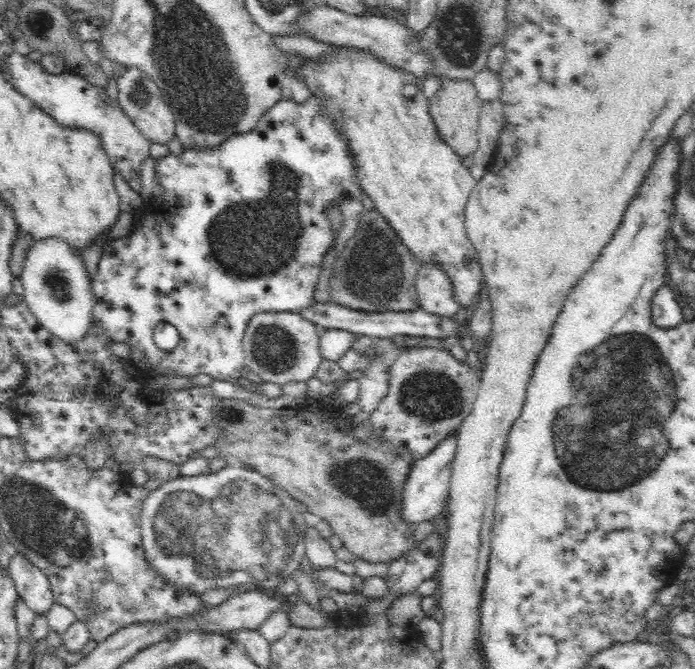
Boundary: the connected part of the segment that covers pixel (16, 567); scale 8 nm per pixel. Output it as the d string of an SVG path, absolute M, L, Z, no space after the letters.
M18 551L10 553L6 574L26 604L37 613L45 613L53 605L48 577L44 571Z

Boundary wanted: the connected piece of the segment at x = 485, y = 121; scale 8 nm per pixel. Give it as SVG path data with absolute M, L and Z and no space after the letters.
M490 100L484 101L479 116L479 129L477 130L478 146L472 154L473 166L469 168L470 173L476 179L479 179L486 172L494 158L500 126L502 126L500 108L496 110Z

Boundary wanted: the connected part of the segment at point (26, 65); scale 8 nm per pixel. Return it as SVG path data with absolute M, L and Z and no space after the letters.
M11 50L8 55L8 71L12 75L15 87L22 94L29 96L60 124L85 125L86 128L93 128L93 131L102 137L113 166L121 170L126 178L130 178L134 170L139 170L140 162L149 156L150 140L138 131L120 106L111 106L106 103L105 88L92 87L88 81L72 73L66 72L59 75L47 73L40 69L38 62L33 62L26 55L14 50Z

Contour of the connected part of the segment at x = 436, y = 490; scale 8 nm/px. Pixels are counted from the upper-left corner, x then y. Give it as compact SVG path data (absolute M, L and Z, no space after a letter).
M457 431L447 433L438 440L438 444L426 452L426 456L416 458L413 470L410 473L405 488L405 516L415 524L423 520L430 520L437 515L442 515L447 508L449 486L451 481L453 462L457 449Z

